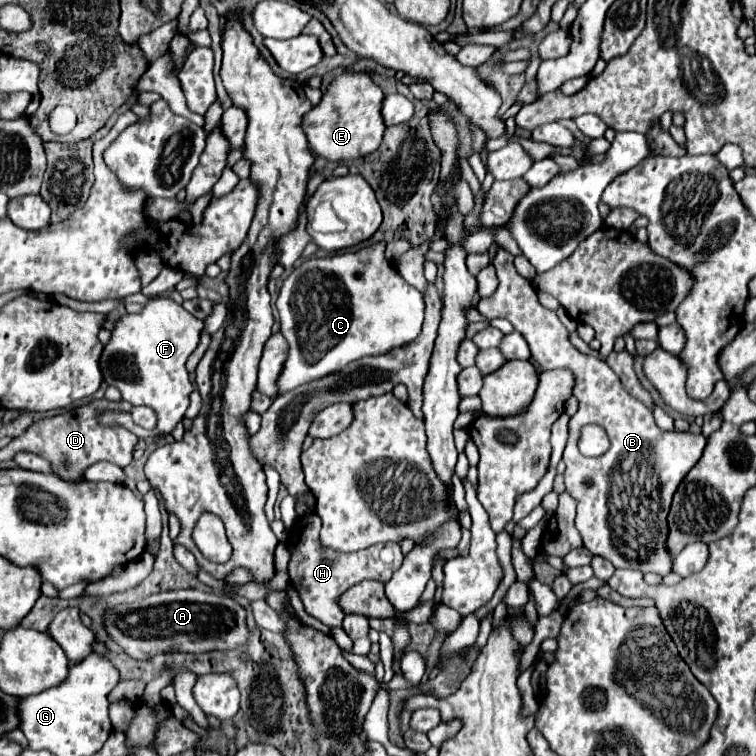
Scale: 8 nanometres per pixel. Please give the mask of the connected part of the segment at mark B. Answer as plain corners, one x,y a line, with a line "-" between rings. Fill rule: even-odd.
498,247
492,265
500,279
500,287
490,299
480,299
476,309
488,321
498,317
508,319
516,331
526,337
532,359
542,371
570,369
576,375
574,395
580,401
580,409
570,417
570,437
562,459
566,461
566,491
578,501
576,527
584,539
584,547
614,563
616,569
638,569
642,573
654,571
660,575
670,573
672,559
666,549
666,517
670,501
684,475
702,457
706,437
690,431
662,431
654,423
652,409
632,397
604,361
572,347
568,329
560,323
558,315
540,305
534,285
514,269
514,255
504,247
-
584,423
598,423
608,431
612,443
608,453
600,457
584,457
578,451
578,437
-
586,479
592,479
592,485
586,485

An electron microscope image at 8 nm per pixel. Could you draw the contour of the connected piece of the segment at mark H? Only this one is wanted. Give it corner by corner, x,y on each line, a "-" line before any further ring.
316,513
304,515
296,521
296,525
292,527
288,535
286,545
292,553
290,565
288,565
290,583
298,591
306,613
328,627
340,627
344,619
344,611
338,605
338,599
346,589
350,589
352,585
364,579
376,579
376,581
386,583
390,575
402,565
402,559
404,559
398,543
378,543
378,545
372,545
368,549
354,551
354,553
340,553
340,551
330,551
328,547
322,547
320,519

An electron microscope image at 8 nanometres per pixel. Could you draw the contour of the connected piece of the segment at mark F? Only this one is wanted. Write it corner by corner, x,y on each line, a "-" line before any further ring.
152,299
142,313
122,315
112,331
110,343
102,351
102,375
108,385
120,389
124,401
132,405
152,407
158,413
158,425
152,431
142,429
132,421
130,413
108,413
102,417
102,423
118,423
138,437
170,435
174,427
184,419
184,413
190,405
190,393
194,391
194,387
188,379
186,359
198,347
202,329
204,321
188,313
172,299

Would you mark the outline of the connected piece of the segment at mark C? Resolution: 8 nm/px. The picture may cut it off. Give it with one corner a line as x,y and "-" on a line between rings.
376,243
356,253
334,253
328,257
308,259
300,267
292,269
276,301
282,321
280,331
290,345
284,371
278,379
280,393
296,389
298,385
314,379
322,379
360,357
388,353
390,349
406,345
418,337
424,321
422,293
408,285
402,275
384,259
384,247
386,245

